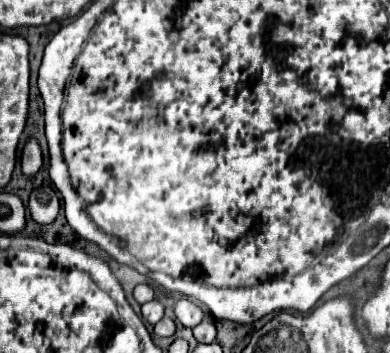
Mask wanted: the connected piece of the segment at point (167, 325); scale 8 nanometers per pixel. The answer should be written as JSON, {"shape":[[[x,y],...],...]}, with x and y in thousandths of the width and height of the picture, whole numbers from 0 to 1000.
{"shape":[[[415,901],[415,907],[395,924],[395,946],[400,946],[400,952],[441,952],[446,935],[451,935],[451,924],[446,924],[446,912],[441,912],[436,901]]]}

